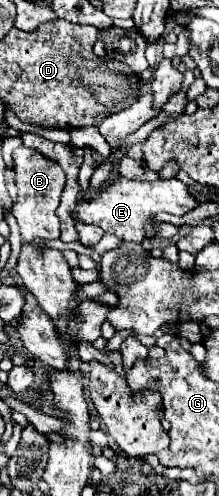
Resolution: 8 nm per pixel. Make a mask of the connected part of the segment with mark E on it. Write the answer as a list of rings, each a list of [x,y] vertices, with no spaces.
[[[114,178],[104,190],[100,190],[94,198],[84,198],[78,200],[78,204],[72,210],[72,218],[84,224],[96,224],[104,232],[114,234],[122,240],[132,240],[140,242],[144,238],[144,222],[158,214],[158,212],[168,212],[174,216],[182,216],[188,210],[198,206],[198,202],[188,194],[186,184],[182,184],[176,178],[170,180],[156,180],[156,182],[136,182],[128,178]]]

